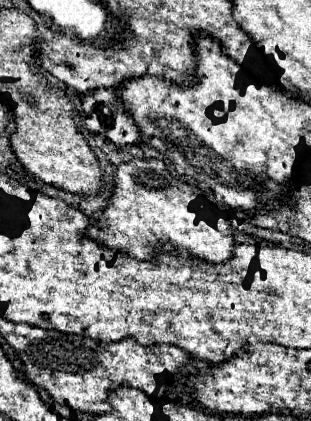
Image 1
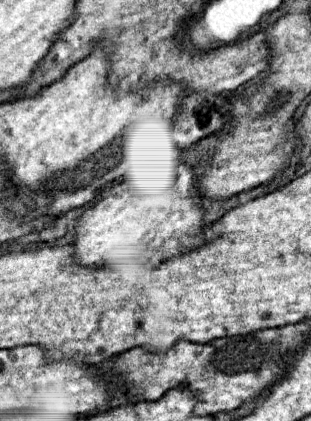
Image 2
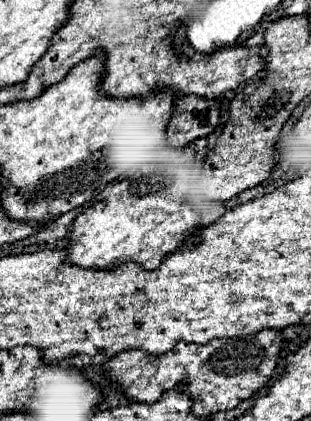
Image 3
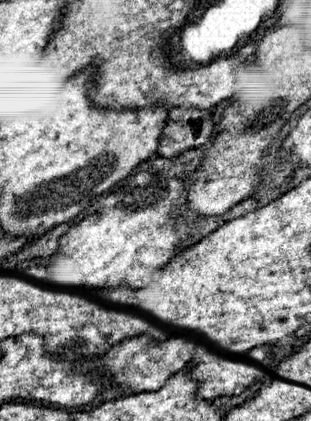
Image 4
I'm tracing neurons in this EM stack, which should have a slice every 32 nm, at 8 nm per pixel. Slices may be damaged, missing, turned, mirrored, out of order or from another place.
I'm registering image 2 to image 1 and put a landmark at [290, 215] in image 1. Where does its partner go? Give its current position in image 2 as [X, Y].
[20, 215]

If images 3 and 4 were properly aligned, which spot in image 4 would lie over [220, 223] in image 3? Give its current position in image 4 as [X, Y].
[213, 238]

